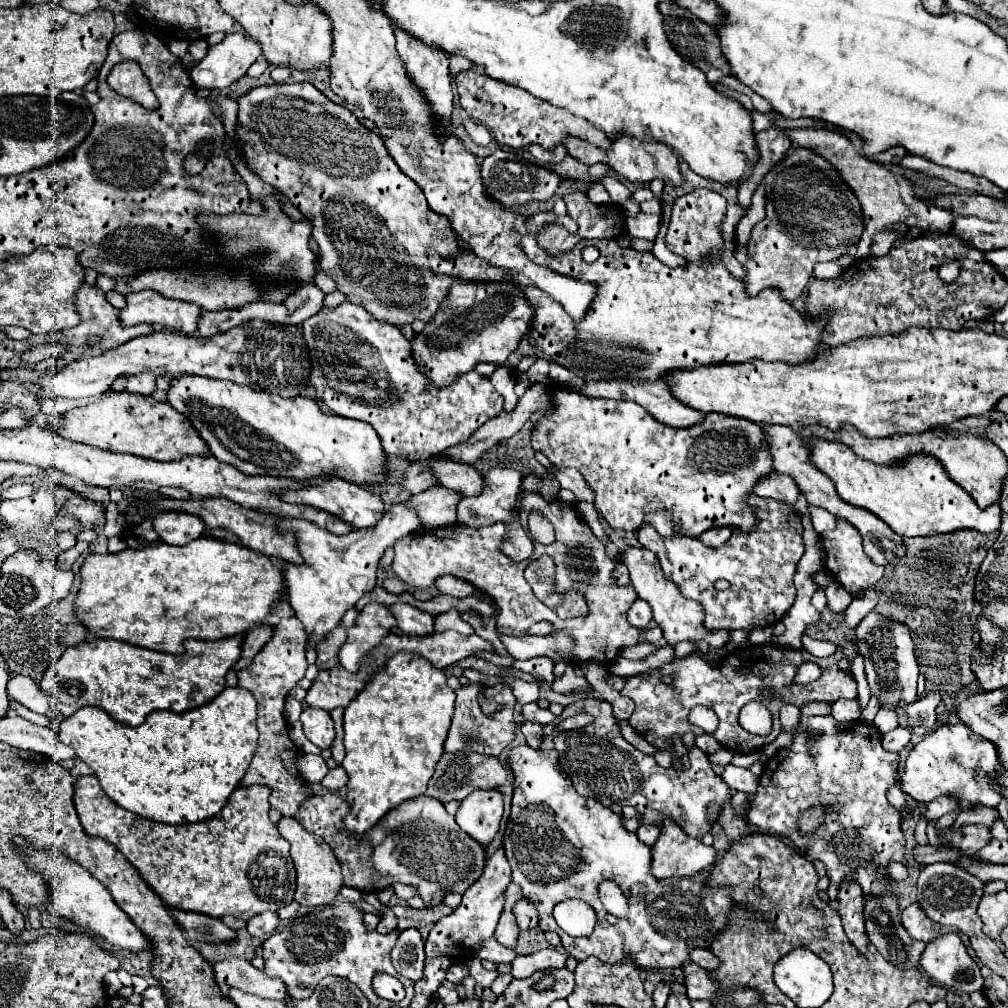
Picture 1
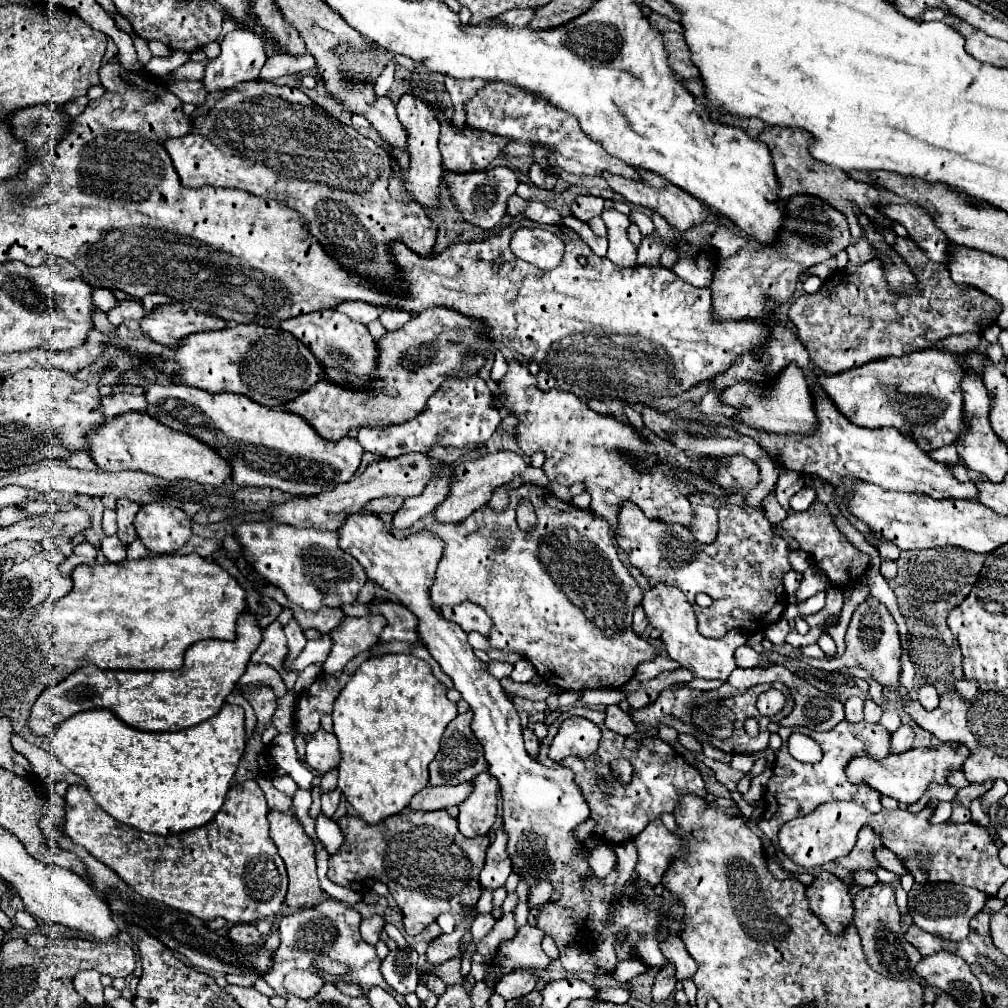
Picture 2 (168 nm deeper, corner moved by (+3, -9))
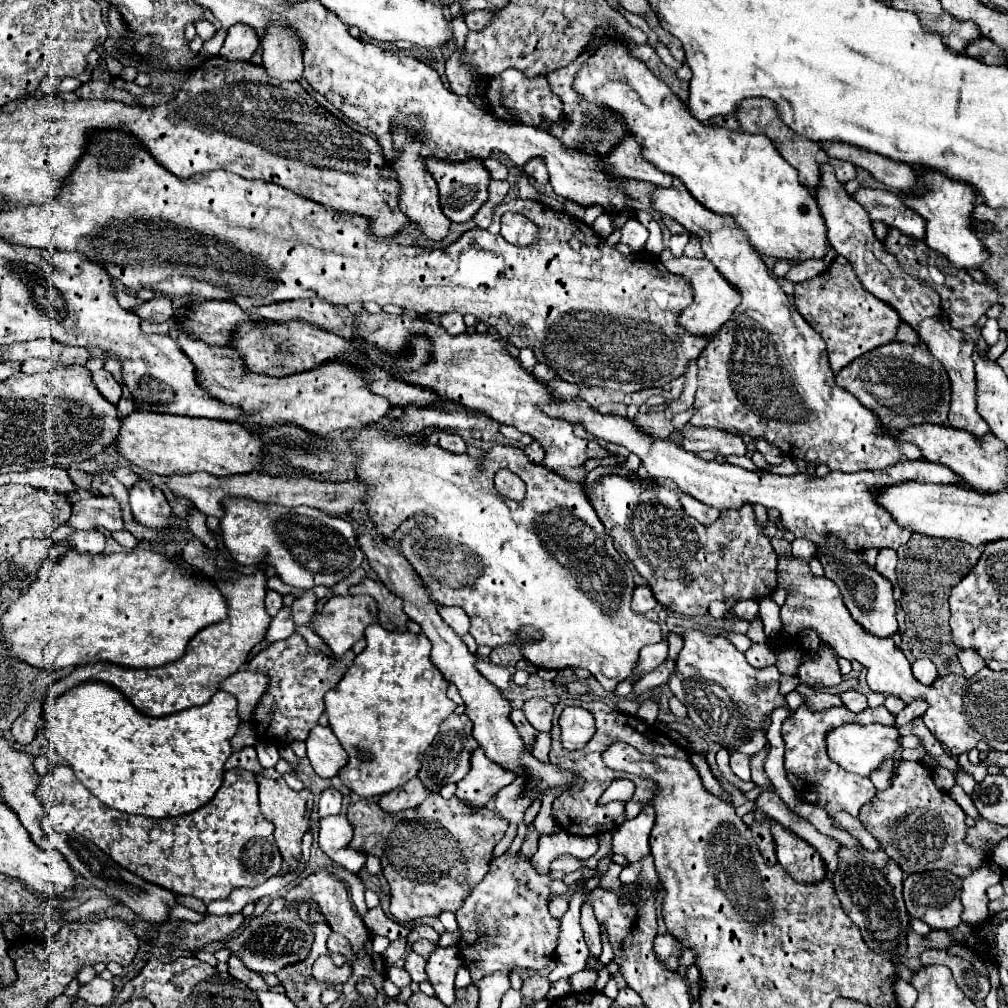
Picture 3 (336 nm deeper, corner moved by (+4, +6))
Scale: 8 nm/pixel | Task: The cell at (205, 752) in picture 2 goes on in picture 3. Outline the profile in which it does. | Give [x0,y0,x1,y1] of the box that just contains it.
[43,682,239,818]

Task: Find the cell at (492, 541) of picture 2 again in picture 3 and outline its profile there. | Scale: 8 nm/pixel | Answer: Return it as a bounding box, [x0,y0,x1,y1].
[349,424,663,692]

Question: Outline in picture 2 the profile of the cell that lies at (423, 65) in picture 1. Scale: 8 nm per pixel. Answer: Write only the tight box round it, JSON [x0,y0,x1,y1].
[390,93,442,207]

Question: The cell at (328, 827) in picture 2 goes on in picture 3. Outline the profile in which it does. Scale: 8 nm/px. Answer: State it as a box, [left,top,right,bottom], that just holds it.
[319,815,365,874]

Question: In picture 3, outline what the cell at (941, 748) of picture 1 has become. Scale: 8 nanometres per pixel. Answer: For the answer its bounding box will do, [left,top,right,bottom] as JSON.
[825,724,899,776]

